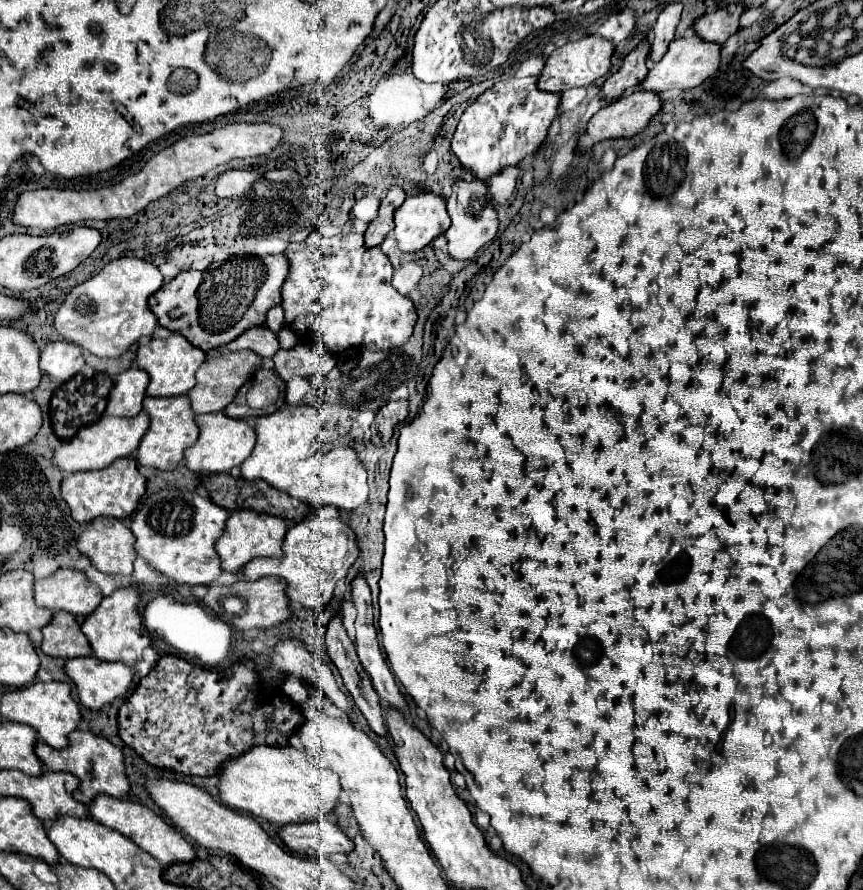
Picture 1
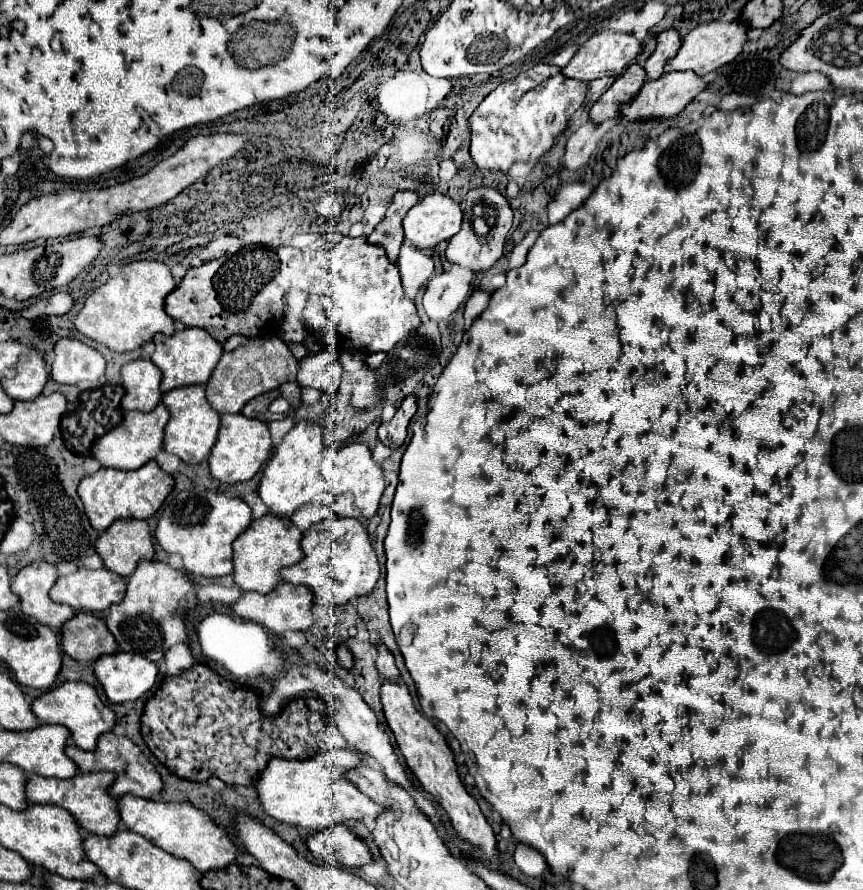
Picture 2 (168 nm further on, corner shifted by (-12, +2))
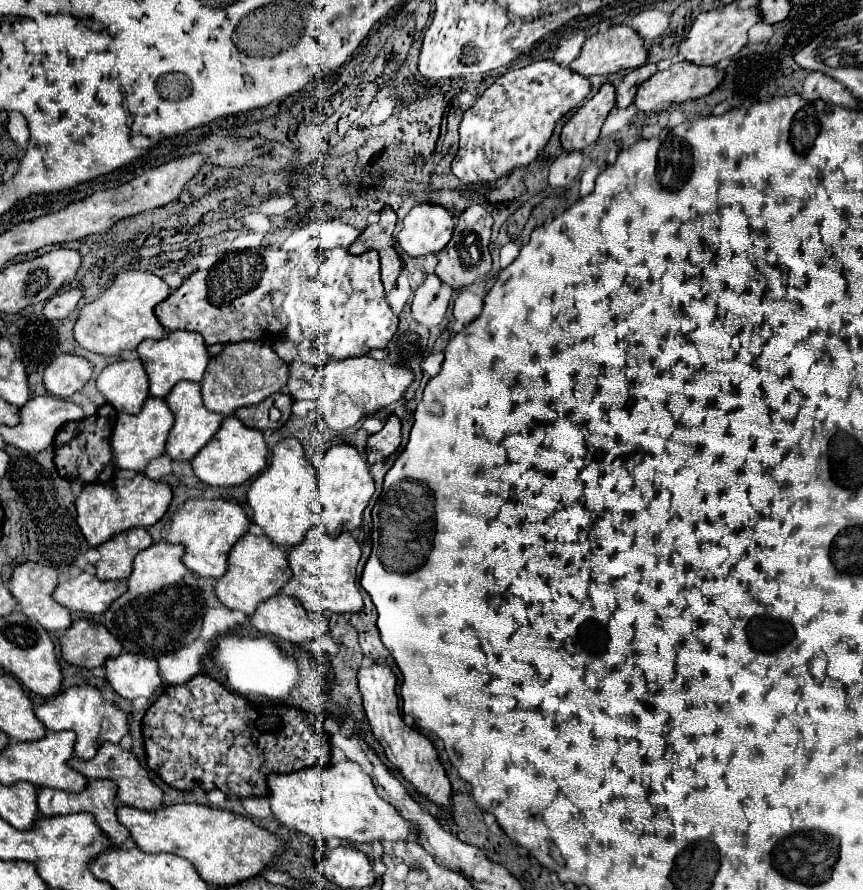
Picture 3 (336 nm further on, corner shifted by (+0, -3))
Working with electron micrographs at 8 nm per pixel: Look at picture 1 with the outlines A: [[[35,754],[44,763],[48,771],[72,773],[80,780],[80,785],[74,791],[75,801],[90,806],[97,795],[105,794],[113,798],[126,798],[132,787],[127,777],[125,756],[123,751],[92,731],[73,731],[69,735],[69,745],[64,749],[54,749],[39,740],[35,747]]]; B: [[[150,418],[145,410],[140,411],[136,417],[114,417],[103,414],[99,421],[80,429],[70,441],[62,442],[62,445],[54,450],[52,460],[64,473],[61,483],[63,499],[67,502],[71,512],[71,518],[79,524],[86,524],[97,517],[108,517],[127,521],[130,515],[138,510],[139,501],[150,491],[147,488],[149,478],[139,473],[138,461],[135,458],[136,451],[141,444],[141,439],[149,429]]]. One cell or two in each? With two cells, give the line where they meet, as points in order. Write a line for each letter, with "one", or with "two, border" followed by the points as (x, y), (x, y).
A: one
B: two, border (134, 456), (122, 456), (103, 468), (72, 471), (64, 476)

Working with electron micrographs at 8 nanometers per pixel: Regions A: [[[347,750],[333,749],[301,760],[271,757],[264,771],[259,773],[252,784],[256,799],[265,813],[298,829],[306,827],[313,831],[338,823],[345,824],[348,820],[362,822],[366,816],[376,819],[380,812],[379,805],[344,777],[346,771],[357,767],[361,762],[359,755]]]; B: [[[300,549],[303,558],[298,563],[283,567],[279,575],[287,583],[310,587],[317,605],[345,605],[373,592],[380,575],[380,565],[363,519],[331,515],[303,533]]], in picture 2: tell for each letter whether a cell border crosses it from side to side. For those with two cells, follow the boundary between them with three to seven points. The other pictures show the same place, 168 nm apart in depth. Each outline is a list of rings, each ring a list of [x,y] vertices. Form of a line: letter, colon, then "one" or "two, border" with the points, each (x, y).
A: one
B: one

